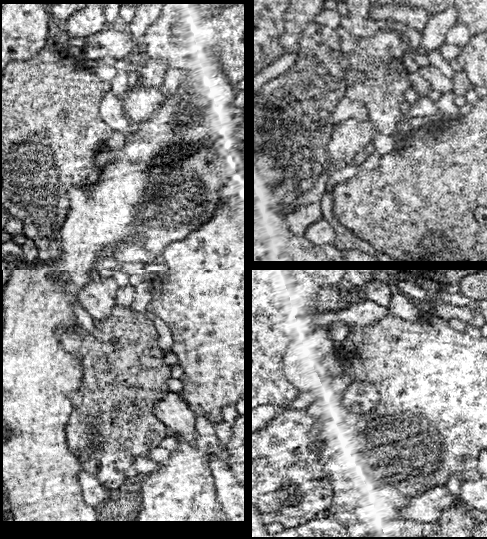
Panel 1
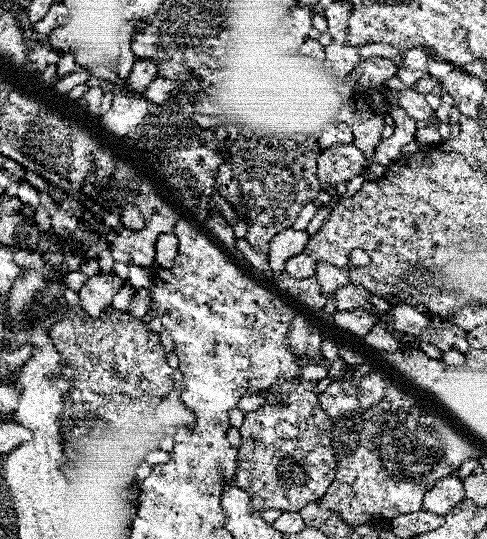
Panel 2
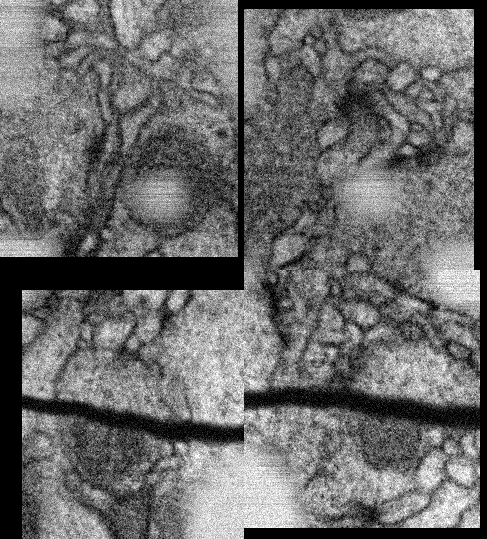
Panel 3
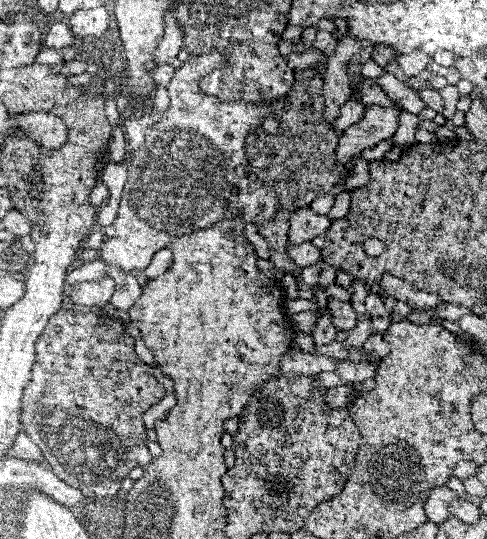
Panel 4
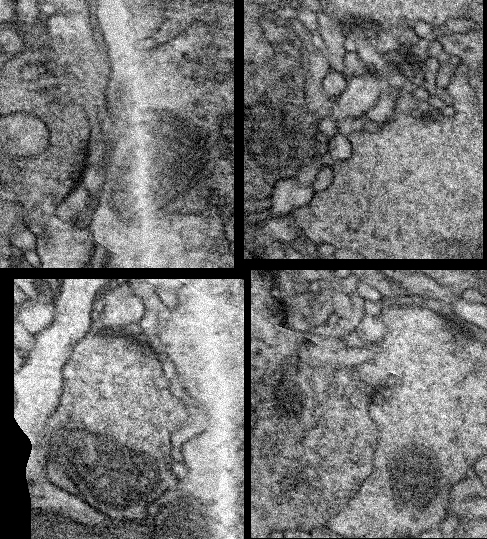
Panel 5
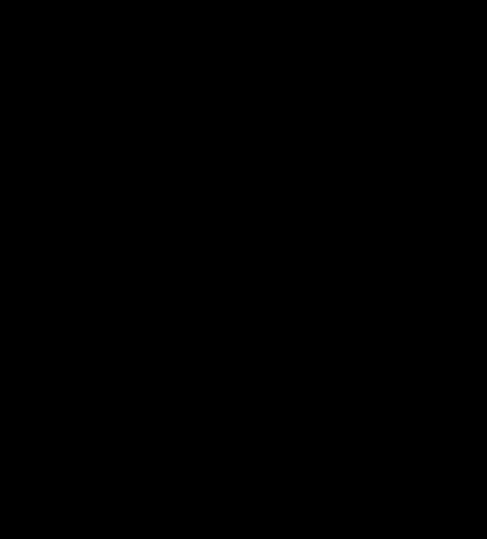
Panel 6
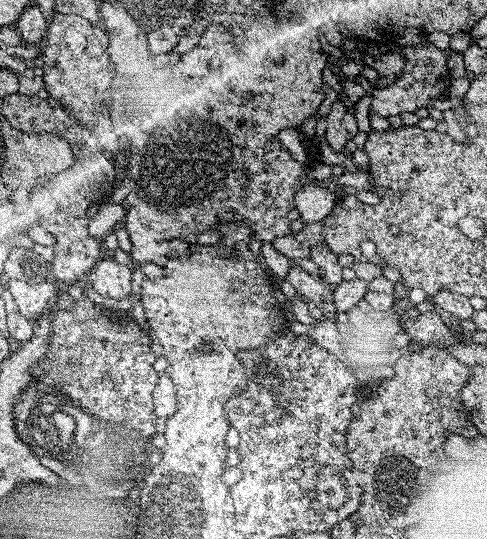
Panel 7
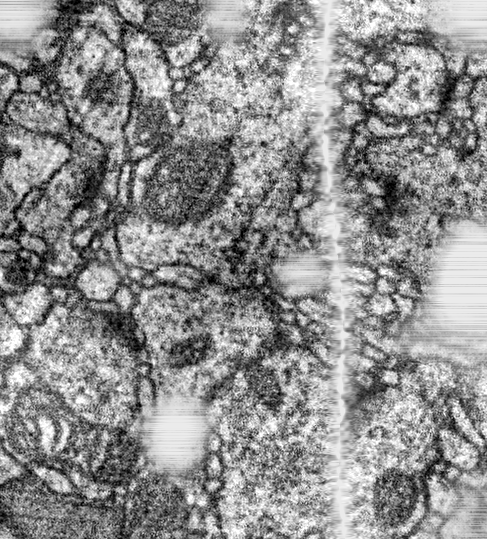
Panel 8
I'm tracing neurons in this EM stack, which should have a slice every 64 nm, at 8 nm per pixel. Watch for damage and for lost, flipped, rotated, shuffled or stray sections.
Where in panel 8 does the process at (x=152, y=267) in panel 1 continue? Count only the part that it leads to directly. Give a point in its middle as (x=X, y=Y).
(x=186, y=277)

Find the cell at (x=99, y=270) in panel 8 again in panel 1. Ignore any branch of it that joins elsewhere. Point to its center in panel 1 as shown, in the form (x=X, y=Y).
(x=98, y=298)

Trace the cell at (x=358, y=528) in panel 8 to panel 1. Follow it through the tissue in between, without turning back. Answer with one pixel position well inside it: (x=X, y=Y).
(x=445, y=396)

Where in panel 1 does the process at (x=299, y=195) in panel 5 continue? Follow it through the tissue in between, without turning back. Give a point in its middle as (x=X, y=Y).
(x=304, y=217)

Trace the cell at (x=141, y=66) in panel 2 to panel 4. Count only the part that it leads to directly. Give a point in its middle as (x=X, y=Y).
(x=173, y=43)

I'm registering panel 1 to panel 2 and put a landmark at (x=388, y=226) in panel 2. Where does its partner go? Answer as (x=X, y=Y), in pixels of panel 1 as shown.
(x=406, y=196)

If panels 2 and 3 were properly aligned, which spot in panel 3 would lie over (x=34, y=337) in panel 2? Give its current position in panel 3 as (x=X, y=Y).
(x=49, y=383)

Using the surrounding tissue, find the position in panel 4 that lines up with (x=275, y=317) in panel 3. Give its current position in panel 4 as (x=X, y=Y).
(x=284, y=307)

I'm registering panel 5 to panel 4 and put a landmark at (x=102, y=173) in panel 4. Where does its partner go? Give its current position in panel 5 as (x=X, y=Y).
(x=81, y=174)

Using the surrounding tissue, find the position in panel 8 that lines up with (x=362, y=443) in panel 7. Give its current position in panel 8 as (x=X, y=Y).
(x=359, y=447)

